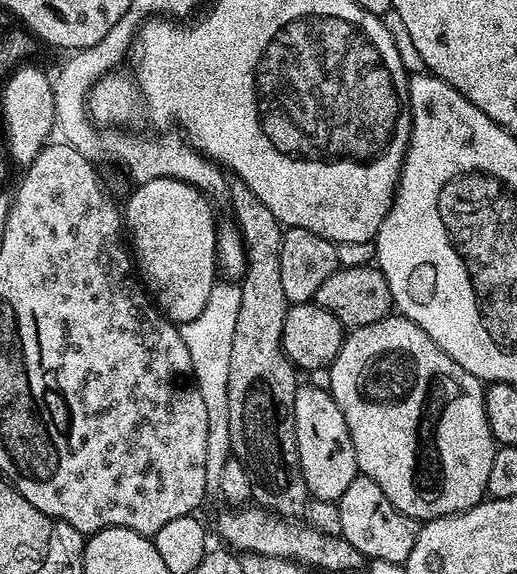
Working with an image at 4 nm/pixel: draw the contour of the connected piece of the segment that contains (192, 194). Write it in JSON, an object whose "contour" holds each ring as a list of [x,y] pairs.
{"contour":[[[150,179],[136,185],[128,202],[122,205],[122,221],[130,238],[130,249],[134,254],[134,265],[139,280],[150,294],[155,306],[173,323],[194,319],[206,307],[210,291],[217,285],[216,230],[218,217],[212,214],[213,202],[194,185],[178,179]]]}

